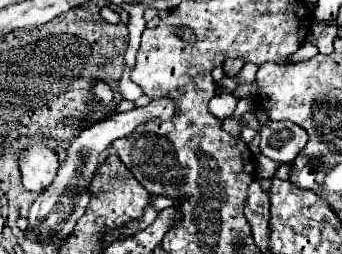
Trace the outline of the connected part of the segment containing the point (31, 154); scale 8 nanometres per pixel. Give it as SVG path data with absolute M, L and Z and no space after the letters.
M43 143L27 145L21 151L17 163L21 169L25 189L35 193L41 193L45 187L49 187L59 169L59 159L55 151Z

